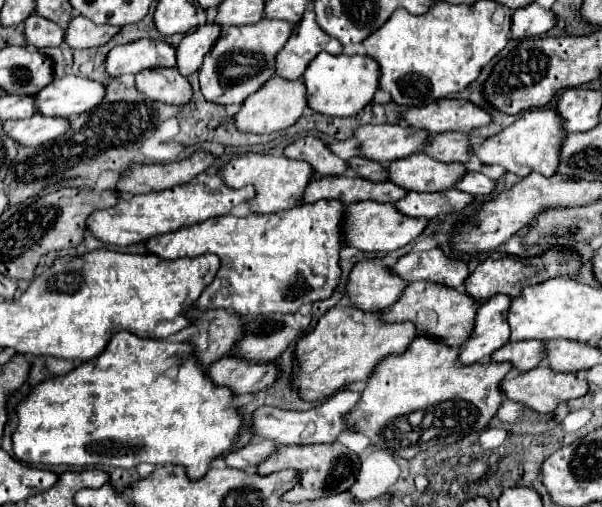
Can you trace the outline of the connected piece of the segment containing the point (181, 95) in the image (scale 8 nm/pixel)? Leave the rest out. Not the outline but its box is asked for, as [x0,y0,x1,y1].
[135,68,193,106]

